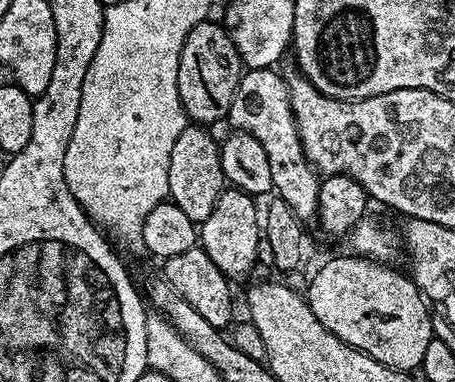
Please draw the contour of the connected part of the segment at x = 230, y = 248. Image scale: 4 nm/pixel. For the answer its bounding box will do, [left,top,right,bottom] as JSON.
[198,187,261,279]

